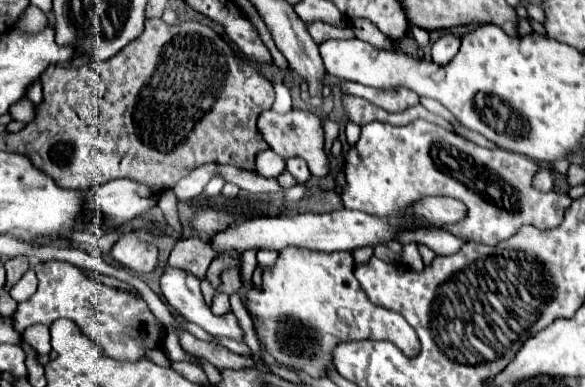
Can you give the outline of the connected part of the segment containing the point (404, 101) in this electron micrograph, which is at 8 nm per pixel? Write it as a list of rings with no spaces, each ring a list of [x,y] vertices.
[[[338,80],[340,84],[340,90],[346,92],[346,94],[354,94],[354,96],[360,96],[360,98],[366,98],[368,102],[372,102],[374,106],[382,108],[382,110],[388,110],[388,112],[404,112],[408,110],[410,106],[416,106],[420,104],[420,96],[416,96],[414,92],[408,92],[408,90],[400,90],[400,92],[380,92],[380,90],[374,90],[374,88],[366,88],[362,84],[356,84],[356,82],[346,82],[346,80]]]

